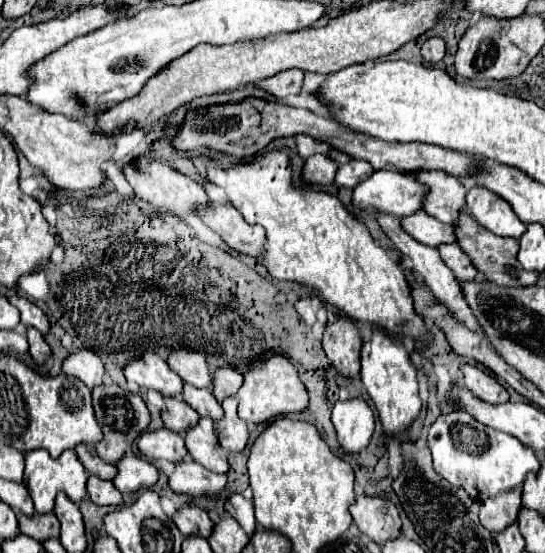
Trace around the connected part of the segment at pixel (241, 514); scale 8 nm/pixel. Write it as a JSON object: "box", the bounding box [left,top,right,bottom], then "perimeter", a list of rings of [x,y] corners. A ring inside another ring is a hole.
{"box":[225,495,257,537],"perimeter":[[[231,495],[225,503],[225,509],[231,513],[231,517],[241,525],[241,529],[251,537],[257,531],[257,521],[253,513],[253,503],[247,501],[241,495]]]}

